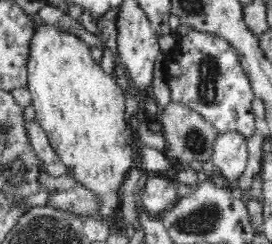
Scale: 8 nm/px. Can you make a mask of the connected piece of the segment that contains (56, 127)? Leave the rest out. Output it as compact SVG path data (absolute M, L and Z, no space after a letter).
M41 22L39 26L35 26L34 33L31 35L29 44L28 44L28 55L26 58L27 62L27 89L30 91L32 97L32 104L35 107L36 118L35 121L42 126L47 134L47 137L50 139L51 145L55 148L55 151L61 156L61 161L69 167L69 175L75 177L79 183L83 183L83 185L97 191L97 195L101 197L103 202L102 205L102 215L103 218L111 217L113 213L121 207L120 200L120 188L122 182L127 178L127 174L130 172L130 169L133 166L134 159L133 156L134 148L132 139L129 135L128 123L125 122L125 96L123 96L123 92L120 88L118 88L118 84L107 74L107 72L103 72L103 68L93 56L91 56L91 46L89 46L89 42L87 40L83 40L83 38L79 38L79 36L75 36L75 34L67 34L65 32L69 32L69 30L63 30L63 28L59 28L59 26L53 26L53 24L46 24L45 22Z

